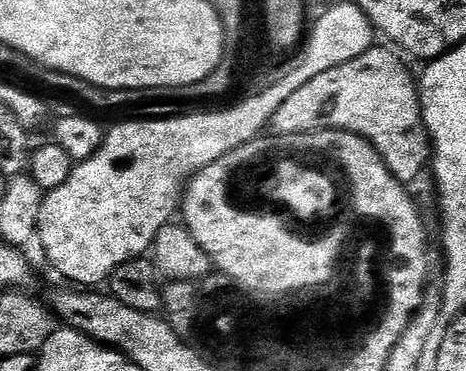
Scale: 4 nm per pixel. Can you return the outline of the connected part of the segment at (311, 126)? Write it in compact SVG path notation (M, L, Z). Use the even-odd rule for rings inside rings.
M372 47L364 54L360 54L360 58L352 58L352 62L344 62L344 66L324 70L324 74L320 74L300 90L296 90L296 94L292 94L292 98L288 98L284 106L280 106L280 110L274 115L272 128L275 128L278 134L317 132L318 129L342 129L354 133L373 145L389 171L403 185L412 186L425 168L427 171L431 163L433 143L429 139L424 121L415 73L413 76L406 69L405 62L401 60L403 57L397 51L386 48Z

